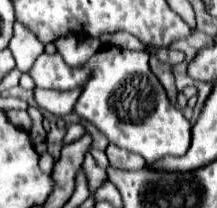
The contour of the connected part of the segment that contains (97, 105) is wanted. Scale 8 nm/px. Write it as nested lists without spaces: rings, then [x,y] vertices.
[[[109,46],[97,50],[85,64],[69,66],[59,52],[43,52],[31,72],[37,88],[73,90],[83,88],[73,112],[89,120],[111,144],[141,154],[147,164],[163,156],[183,156],[191,144],[191,124],[179,108],[169,104],[163,84],[149,68],[149,56],[141,50]]]

